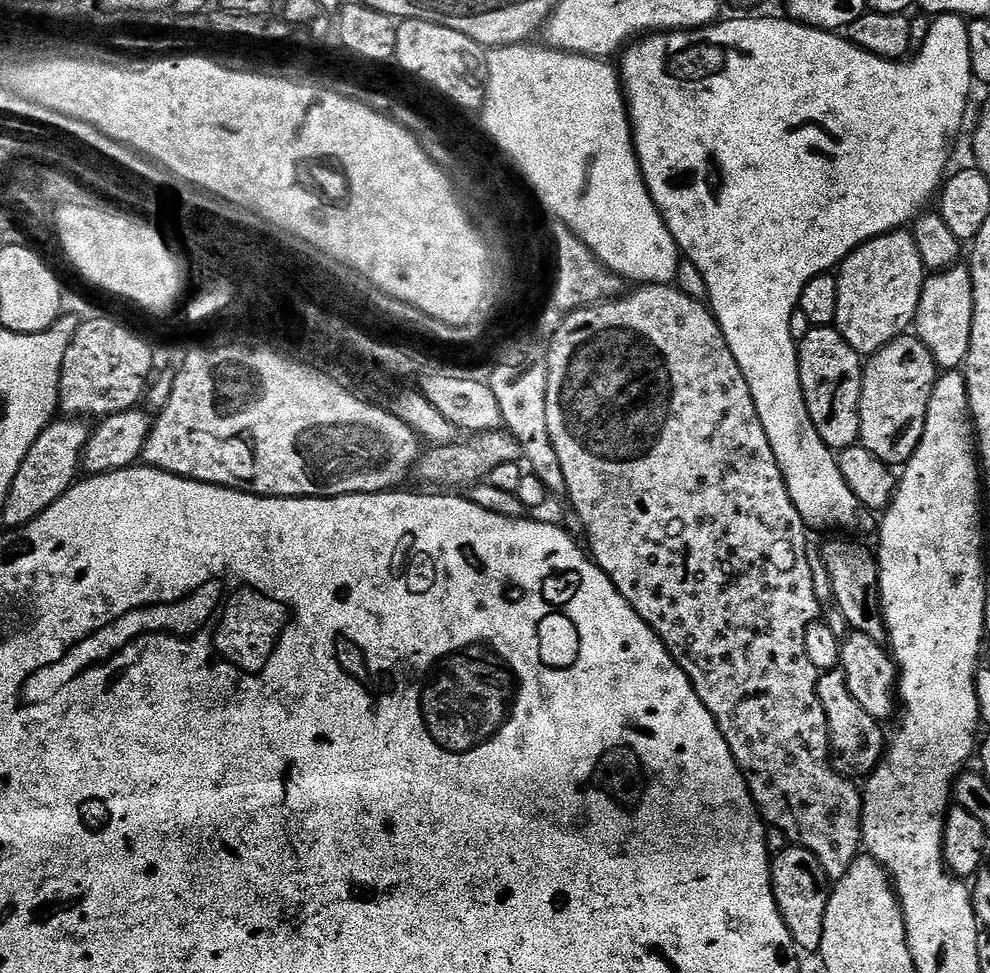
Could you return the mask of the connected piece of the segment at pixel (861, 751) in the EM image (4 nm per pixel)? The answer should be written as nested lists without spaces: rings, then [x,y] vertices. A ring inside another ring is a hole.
[[[825,672],[821,675],[816,687],[818,698],[822,702],[822,710],[826,714],[828,723],[828,742],[830,745],[830,759],[832,767],[841,776],[849,778],[867,778],[872,771],[879,766],[886,751],[886,732],[882,729],[881,721],[870,718],[858,702],[854,702],[854,694],[846,686],[846,678],[843,672]]]

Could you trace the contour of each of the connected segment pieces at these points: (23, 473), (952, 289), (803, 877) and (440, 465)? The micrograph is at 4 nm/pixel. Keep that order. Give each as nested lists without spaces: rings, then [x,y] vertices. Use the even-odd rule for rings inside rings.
[[[80,418],[57,419],[44,429],[34,446],[30,446],[22,466],[18,466],[18,474],[2,510],[5,529],[25,528],[31,520],[38,518],[38,514],[42,514],[42,510],[54,506],[54,502],[58,502],[58,498],[62,498],[62,494],[76,483],[82,472],[84,448],[90,435],[89,425],[84,424],[87,423]]]
[[[957,266],[944,272],[933,272],[925,279],[922,298],[914,321],[915,335],[930,350],[937,369],[956,370],[963,365],[970,350],[974,322],[974,286],[967,267]]]
[[[795,846],[783,848],[775,853],[770,863],[772,865],[772,893],[776,899],[780,917],[784,919],[790,930],[792,941],[796,943],[801,953],[819,953],[829,893],[822,866],[810,850]]]
[[[506,430],[477,432],[471,438],[459,442],[432,446],[416,461],[414,475],[424,484],[437,484],[440,490],[465,490],[487,481],[494,466],[521,459],[520,446]],[[461,443],[461,444],[460,444]],[[429,451],[429,452],[428,452]]]

